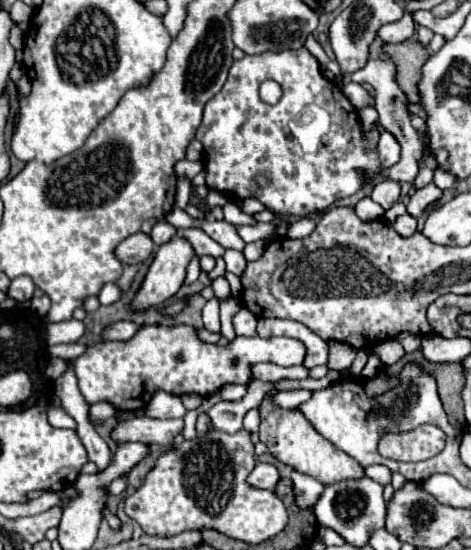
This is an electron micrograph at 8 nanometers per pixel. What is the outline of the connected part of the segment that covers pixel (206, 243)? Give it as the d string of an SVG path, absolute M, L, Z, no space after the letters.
M189 228L189 230L181 230L181 234L193 244L197 256L207 254L207 256L213 256L213 258L221 258L221 256L225 254L225 248L223 248L221 244L217 244L213 238L209 238L209 236L207 236L205 232L201 232L201 230Z

